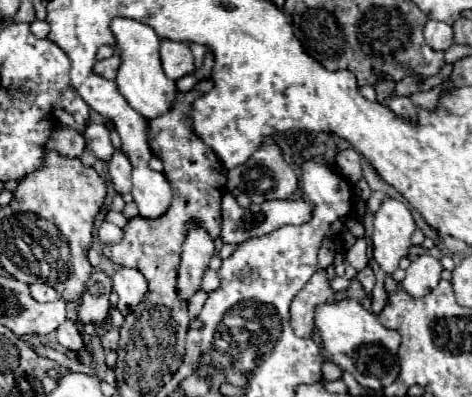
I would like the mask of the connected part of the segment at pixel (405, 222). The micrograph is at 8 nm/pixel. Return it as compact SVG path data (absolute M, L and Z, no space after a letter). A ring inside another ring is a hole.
M386 198L380 210L374 214L374 260L378 266L392 274L398 268L400 258L408 256L410 236L416 230L416 222L408 206L400 200Z

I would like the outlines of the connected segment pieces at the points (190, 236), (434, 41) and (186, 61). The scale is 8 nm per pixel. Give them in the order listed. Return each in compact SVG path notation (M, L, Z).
M190 224L190 232L186 234L182 246L182 262L178 268L178 282L176 282L178 298L188 300L194 292L200 290L202 274L206 272L212 254L214 254L214 242L210 240L208 232L196 224Z
M428 20L424 26L424 38L430 48L436 51L446 51L453 45L452 26L438 22L438 20Z
M162 40L160 58L162 58L164 72L170 80L178 80L178 78L194 72L194 56L192 56L188 44L184 44L184 42Z

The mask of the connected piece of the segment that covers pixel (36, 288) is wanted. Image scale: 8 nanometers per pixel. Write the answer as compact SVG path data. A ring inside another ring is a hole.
M30 284L30 294L38 302L54 302L60 298L58 292L46 284Z

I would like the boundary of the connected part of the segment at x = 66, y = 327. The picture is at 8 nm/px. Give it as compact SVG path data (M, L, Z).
M66 320L62 326L58 326L56 330L56 338L58 342L68 348L68 350L74 350L78 354L82 354L86 348L84 348L84 340L80 336L80 332L76 330L76 324L72 320Z

